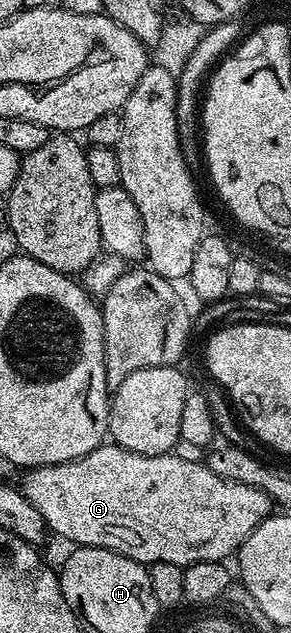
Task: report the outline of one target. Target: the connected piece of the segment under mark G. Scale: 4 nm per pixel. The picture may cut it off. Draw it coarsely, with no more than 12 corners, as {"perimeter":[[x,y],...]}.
{"perimeter":[[114,444],[28,469],[48,531],[144,564],[223,562],[271,498]]}

